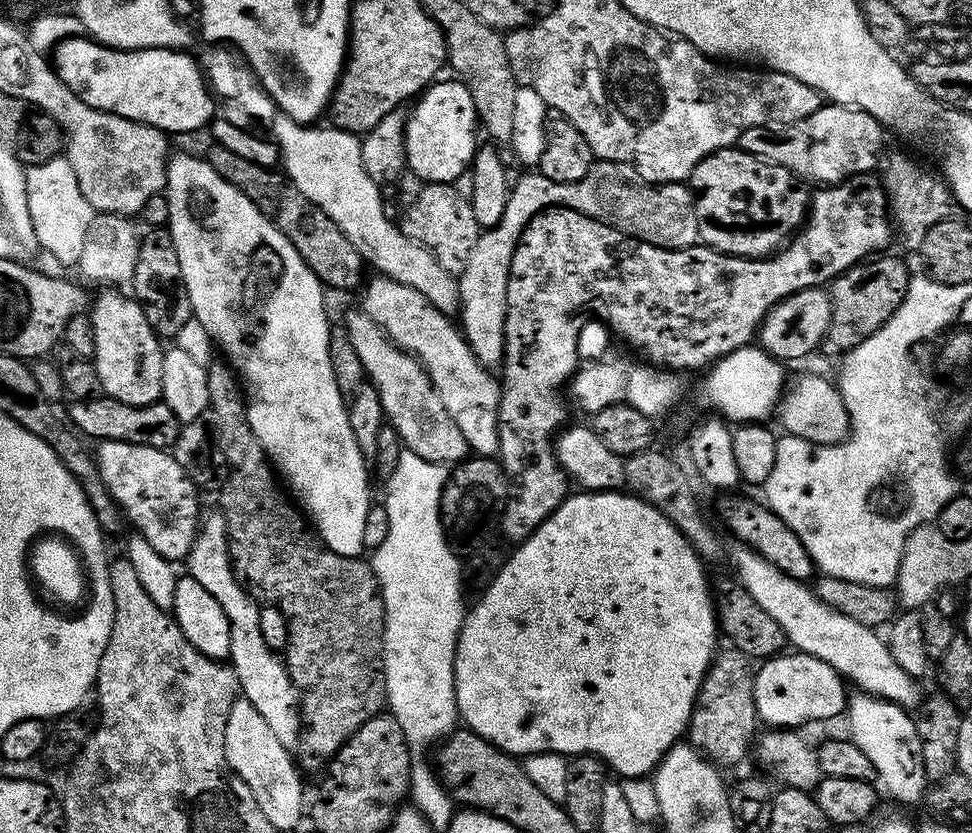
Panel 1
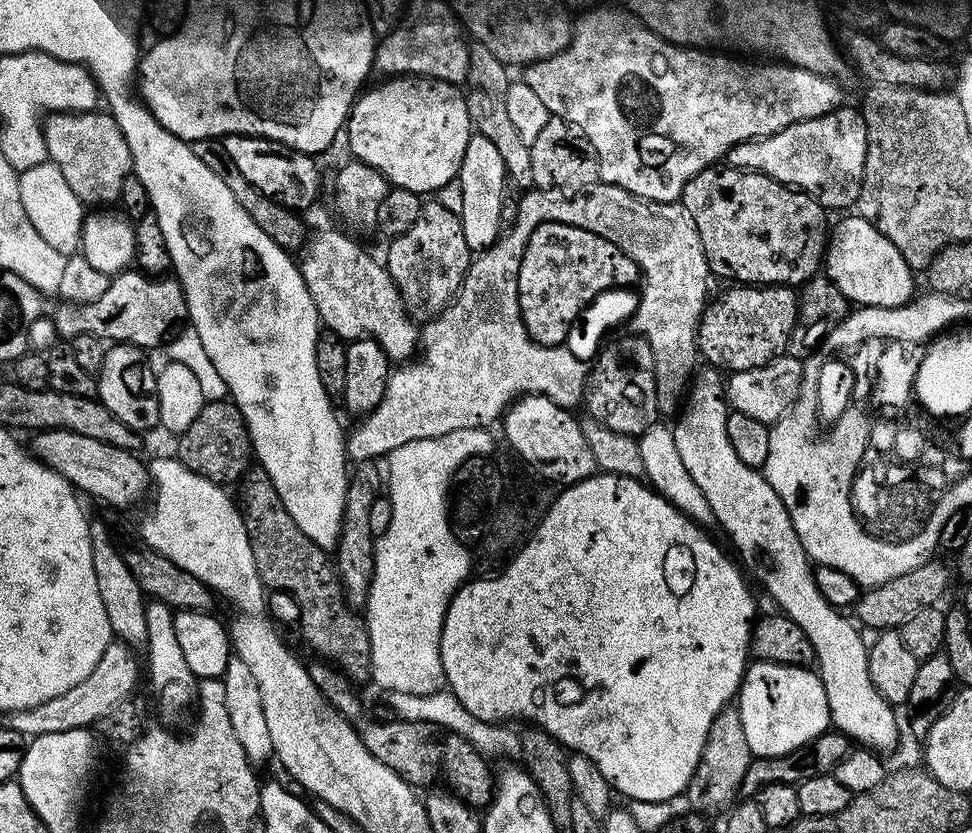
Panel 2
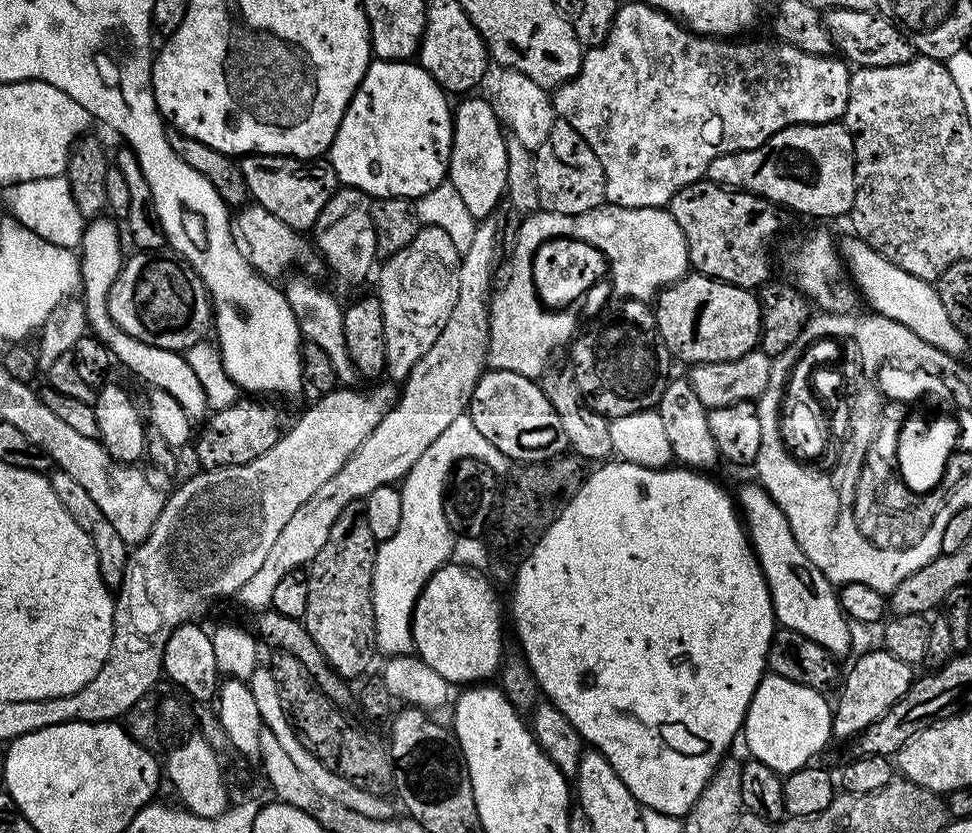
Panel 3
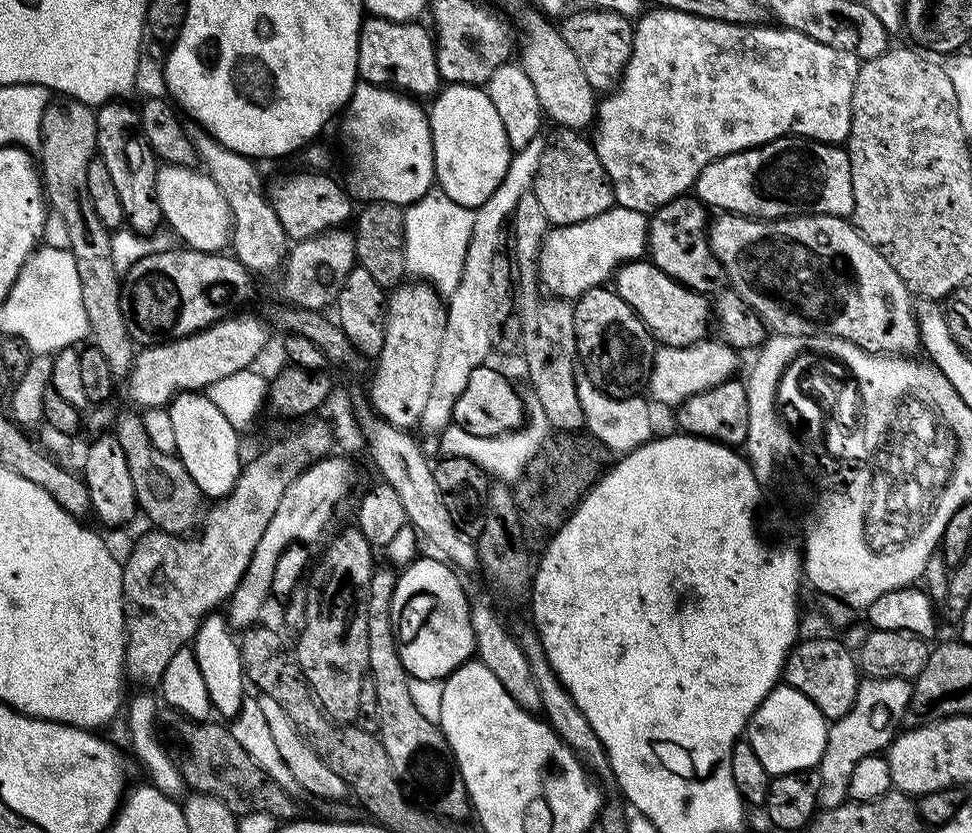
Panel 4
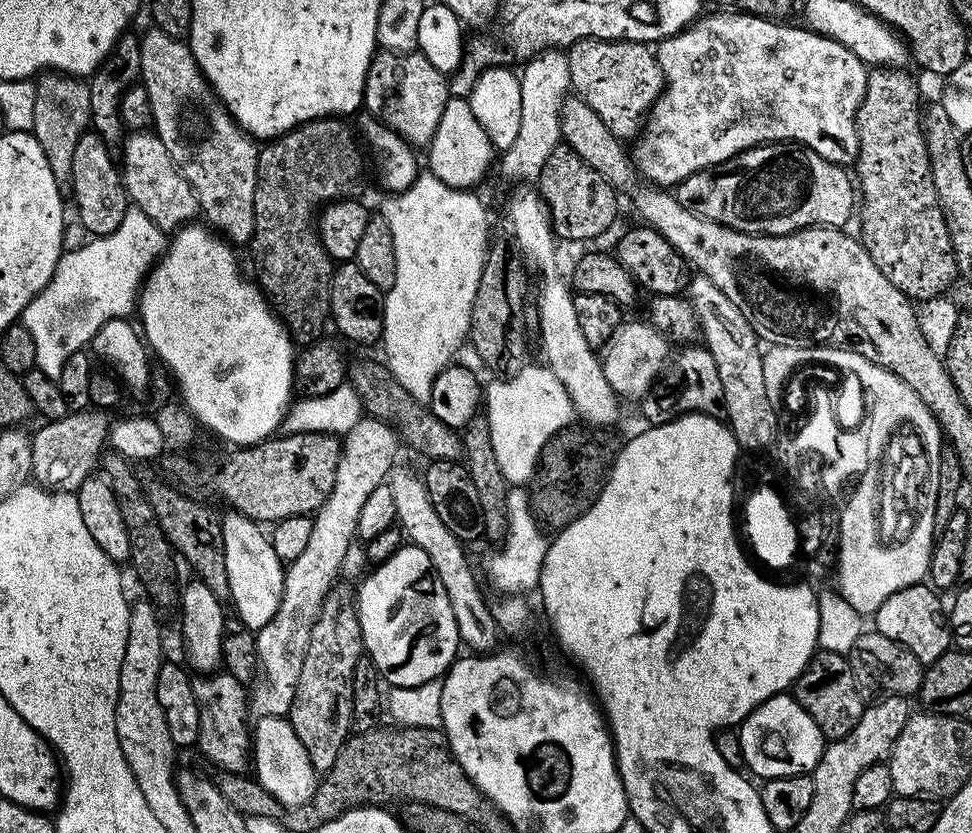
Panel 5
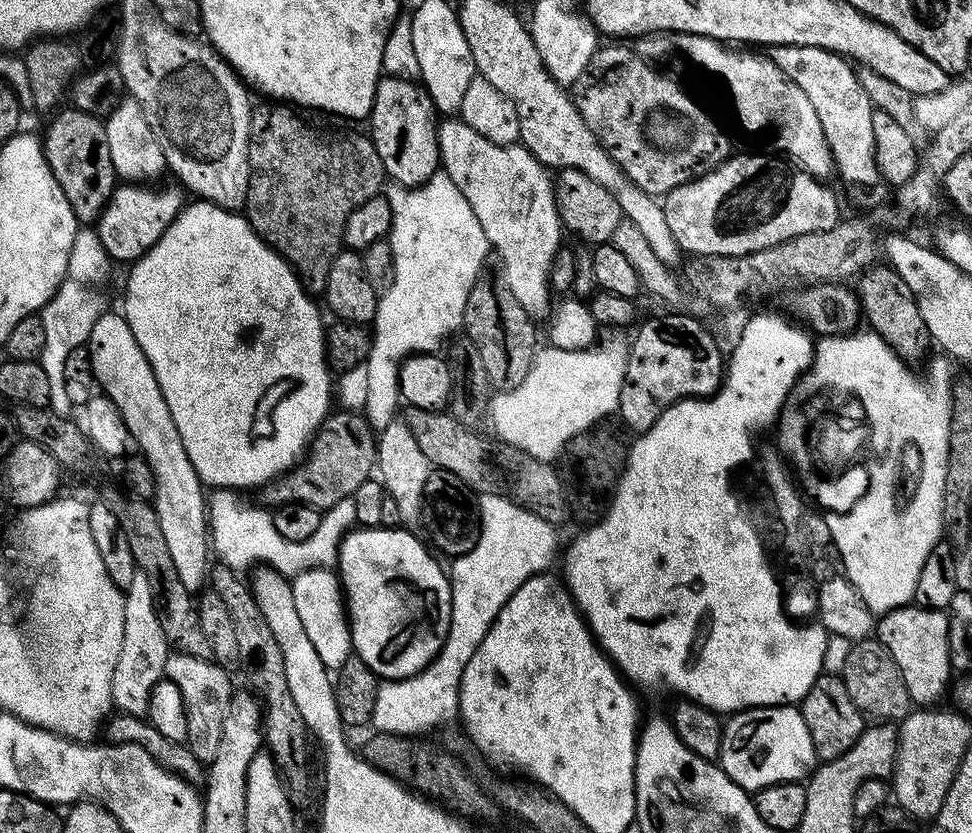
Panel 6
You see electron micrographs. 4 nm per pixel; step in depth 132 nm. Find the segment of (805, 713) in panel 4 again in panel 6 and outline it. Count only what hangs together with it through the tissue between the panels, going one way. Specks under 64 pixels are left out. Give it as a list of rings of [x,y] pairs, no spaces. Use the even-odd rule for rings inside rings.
[[[769,706],[743,709],[725,723],[718,763],[738,787],[755,794],[758,789],[781,784],[783,780],[803,781],[817,767],[818,761],[799,707]]]

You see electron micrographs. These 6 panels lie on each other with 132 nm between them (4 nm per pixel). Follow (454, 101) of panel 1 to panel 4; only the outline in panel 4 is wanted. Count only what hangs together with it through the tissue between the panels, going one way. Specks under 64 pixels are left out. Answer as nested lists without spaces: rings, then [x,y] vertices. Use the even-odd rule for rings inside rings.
[[[360,82],[352,91],[348,107],[342,112],[344,121],[340,128],[348,147],[347,183],[357,201],[384,200],[407,206],[433,191],[436,167],[428,113],[416,104],[419,103],[413,97],[376,84]]]

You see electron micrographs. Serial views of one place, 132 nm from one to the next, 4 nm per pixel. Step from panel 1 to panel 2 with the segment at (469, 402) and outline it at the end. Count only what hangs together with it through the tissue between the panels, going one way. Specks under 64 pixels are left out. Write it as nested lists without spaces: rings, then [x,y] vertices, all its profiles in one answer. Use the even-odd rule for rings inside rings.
[[[324,228],[307,237],[302,250],[304,257],[299,257],[298,267],[306,288],[310,290],[310,298],[314,298],[314,306],[320,315],[321,325],[329,332],[336,332],[345,342],[353,340],[373,340],[382,346],[389,361],[404,362],[413,355],[412,347],[418,344],[418,324],[404,306],[404,299],[396,288],[396,283],[390,278],[387,267],[380,264],[359,244],[347,236],[347,231],[339,232],[336,228]]]

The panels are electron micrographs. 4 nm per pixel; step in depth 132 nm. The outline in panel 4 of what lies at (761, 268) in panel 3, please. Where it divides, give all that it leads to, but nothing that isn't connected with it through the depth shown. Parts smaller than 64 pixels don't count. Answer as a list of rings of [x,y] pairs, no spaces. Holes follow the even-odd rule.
[[[685,194],[666,202],[648,216],[647,259],[662,274],[676,280],[682,286],[701,294],[715,294],[725,287],[724,268],[716,261],[708,244],[710,212],[695,195]]]

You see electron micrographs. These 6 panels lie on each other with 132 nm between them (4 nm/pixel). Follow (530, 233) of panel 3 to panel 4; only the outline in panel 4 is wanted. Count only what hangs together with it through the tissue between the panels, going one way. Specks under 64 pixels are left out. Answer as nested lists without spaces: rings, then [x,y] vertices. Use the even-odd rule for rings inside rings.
[[[613,206],[610,210],[598,214],[598,218],[586,218],[586,222],[549,227],[540,247],[538,280],[549,293],[561,298],[575,298],[581,296],[586,290],[601,287],[605,282],[611,281],[620,265],[628,263],[629,260],[641,259],[647,247],[648,216],[638,210]]]

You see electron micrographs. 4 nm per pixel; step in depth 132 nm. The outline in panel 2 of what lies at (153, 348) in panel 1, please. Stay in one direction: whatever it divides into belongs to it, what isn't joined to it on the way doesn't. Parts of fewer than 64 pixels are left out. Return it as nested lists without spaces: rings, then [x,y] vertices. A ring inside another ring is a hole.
[[[116,342],[104,353],[102,370],[98,374],[98,399],[100,403],[118,418],[118,422],[126,422],[130,430],[147,434],[152,427],[160,424],[158,410],[158,394],[156,393],[157,369],[148,361],[149,353],[132,344]]]

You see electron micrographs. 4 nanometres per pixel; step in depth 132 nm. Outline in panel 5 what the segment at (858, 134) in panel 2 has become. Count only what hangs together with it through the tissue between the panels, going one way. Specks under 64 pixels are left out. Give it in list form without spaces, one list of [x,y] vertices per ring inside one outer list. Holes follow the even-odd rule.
[[[765,142],[755,148],[747,148],[726,162],[701,172],[690,174],[681,184],[675,185],[676,200],[686,210],[713,220],[722,226],[730,226],[739,232],[755,232],[762,236],[790,234],[800,228],[823,226],[843,229],[844,223],[854,216],[854,180],[841,165],[826,162],[814,150],[795,142]]]

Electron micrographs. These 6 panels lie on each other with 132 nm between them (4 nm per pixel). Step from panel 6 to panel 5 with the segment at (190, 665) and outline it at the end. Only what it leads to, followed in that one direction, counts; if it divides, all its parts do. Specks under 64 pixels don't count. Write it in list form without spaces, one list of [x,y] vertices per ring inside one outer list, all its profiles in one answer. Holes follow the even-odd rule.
[[[226,670],[200,674],[193,679],[192,689],[200,711],[198,749],[212,764],[225,773],[240,774],[250,764],[250,692],[245,681],[234,678]]]

